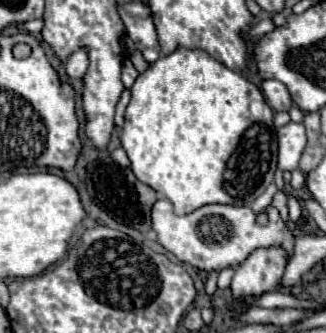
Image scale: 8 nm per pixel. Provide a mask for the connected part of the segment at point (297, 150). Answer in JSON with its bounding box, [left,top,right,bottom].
[276,122,306,170]

